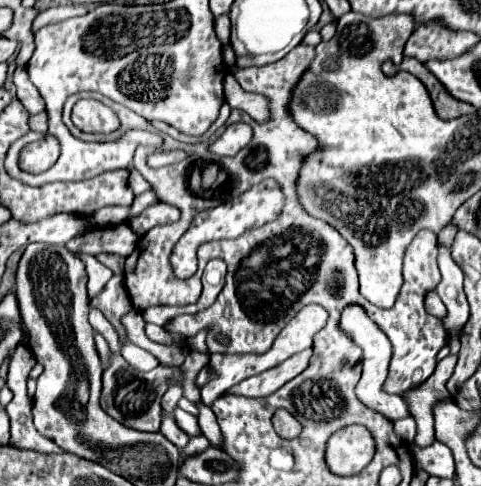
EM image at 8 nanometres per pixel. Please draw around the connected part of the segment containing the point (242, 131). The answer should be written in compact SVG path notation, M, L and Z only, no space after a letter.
M229 124L225 132L209 146L209 152L219 156L235 156L245 144L249 144L249 140L251 140L249 124Z

